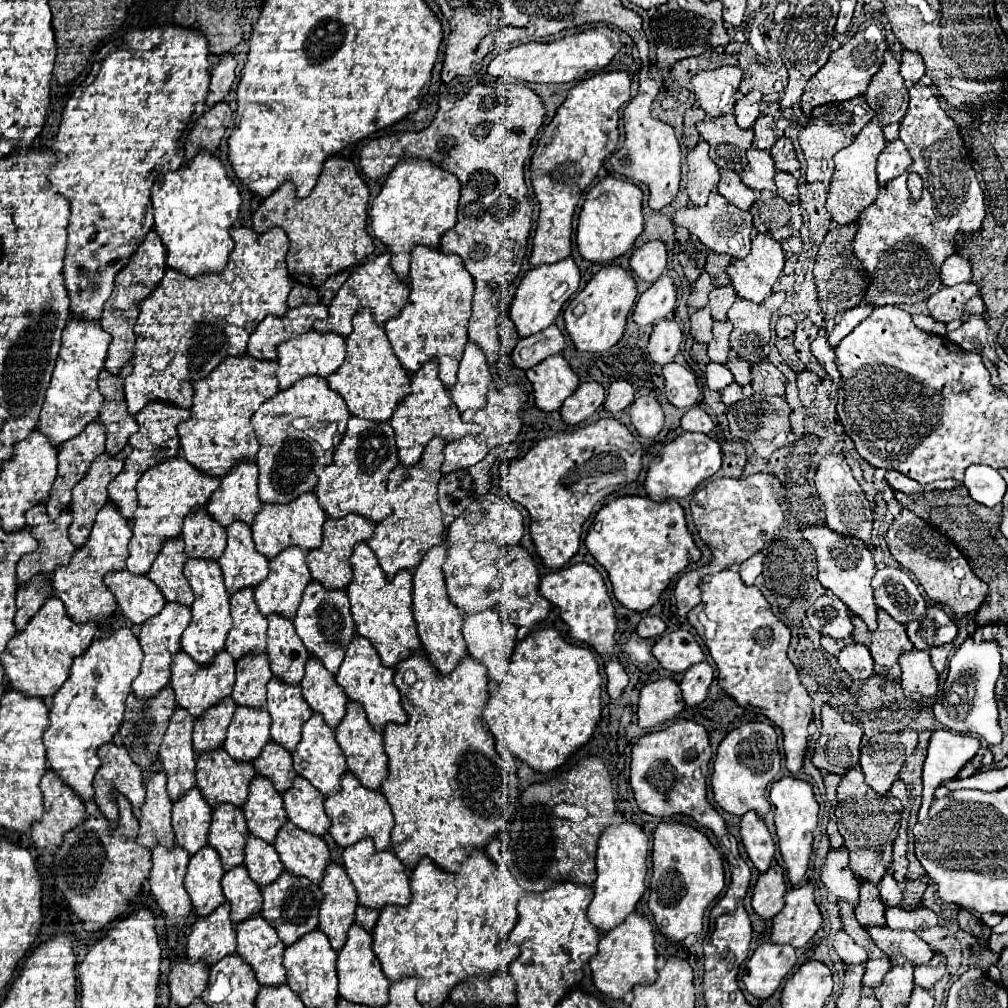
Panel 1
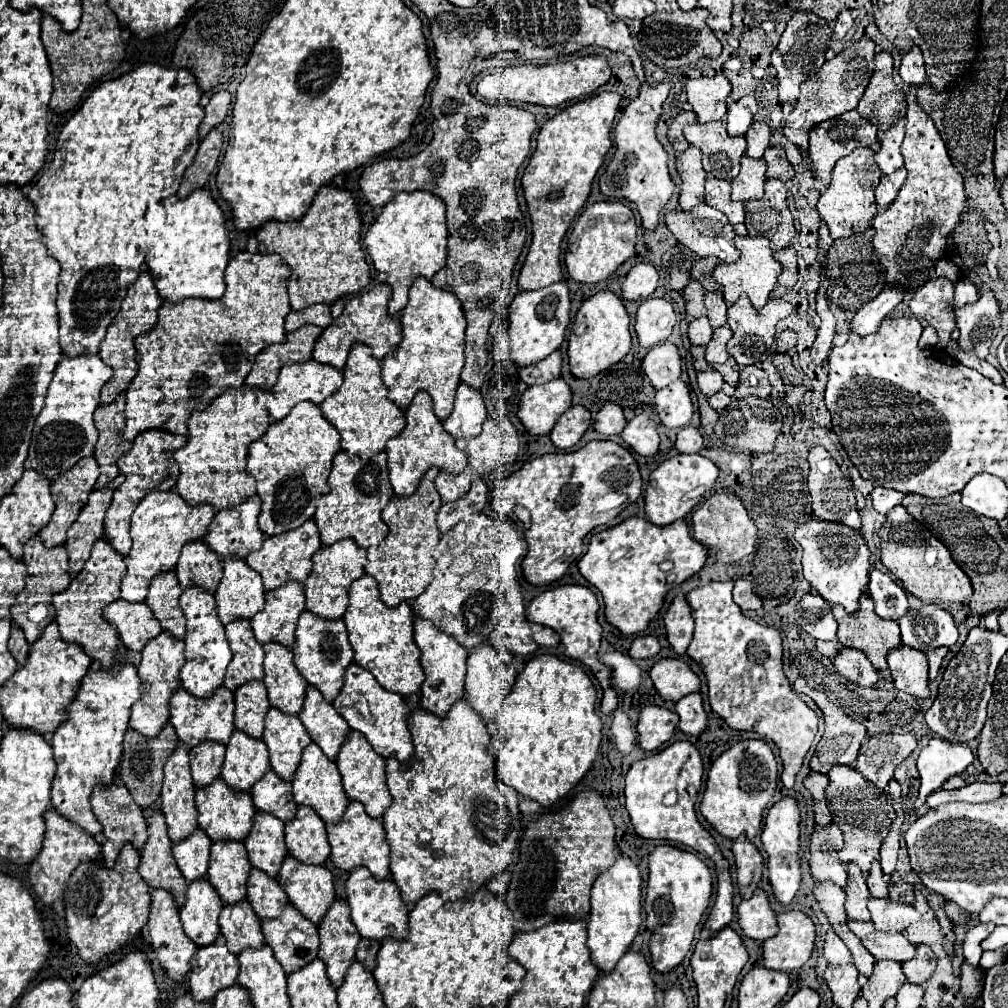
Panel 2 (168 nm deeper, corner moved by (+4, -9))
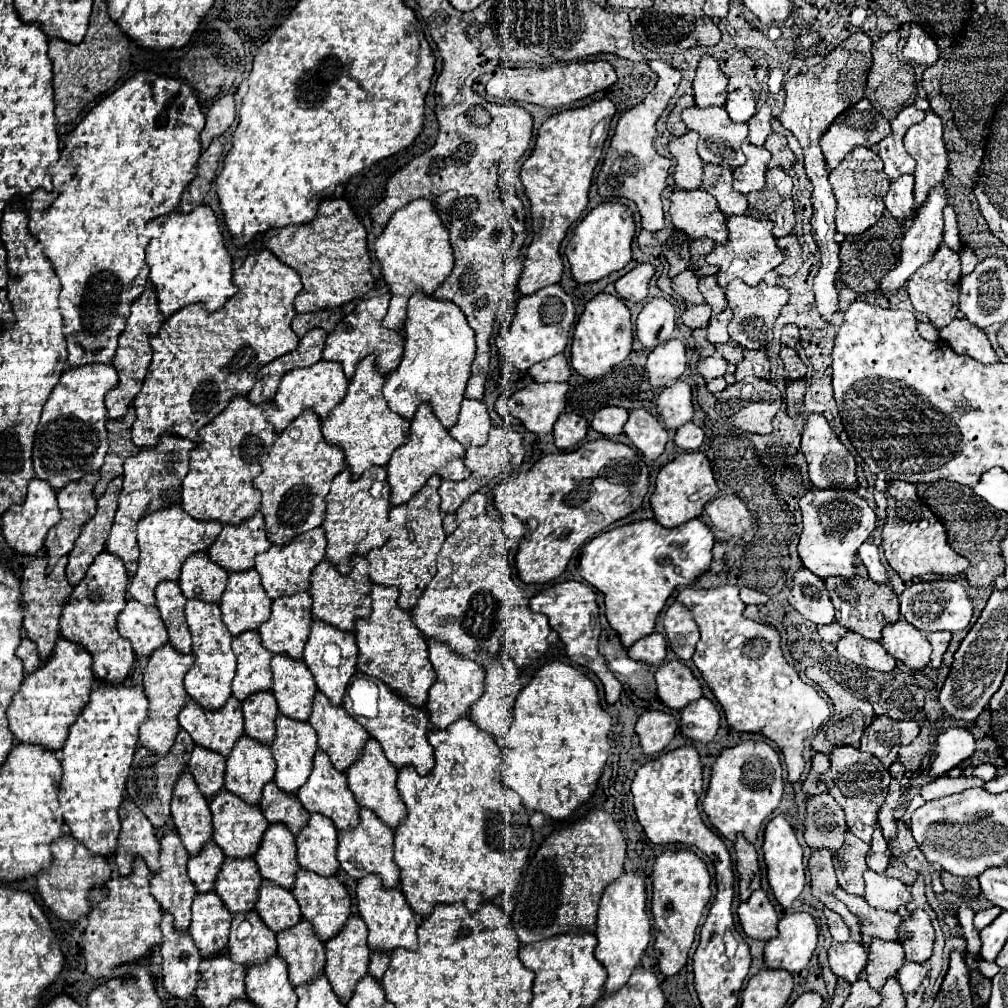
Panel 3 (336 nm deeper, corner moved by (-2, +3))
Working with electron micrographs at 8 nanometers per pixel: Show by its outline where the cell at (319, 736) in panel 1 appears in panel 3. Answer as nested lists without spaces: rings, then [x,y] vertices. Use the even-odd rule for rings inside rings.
[[[317,752],[315,754],[315,762],[313,762],[313,772],[309,776],[309,780],[299,788],[297,798],[301,800],[303,808],[307,812],[317,812],[327,816],[337,830],[353,830],[359,824],[359,804],[355,802],[353,794],[347,788],[347,780],[345,774],[337,772],[331,764],[331,760],[327,758],[327,754]]]

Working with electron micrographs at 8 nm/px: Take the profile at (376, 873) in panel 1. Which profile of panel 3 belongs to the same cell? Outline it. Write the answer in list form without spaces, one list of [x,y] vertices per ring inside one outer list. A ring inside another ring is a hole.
[[[367,876],[357,882],[357,902],[359,914],[369,928],[369,948],[375,952],[391,954],[397,948],[417,950],[417,918],[411,906],[407,904],[401,890],[383,890],[381,880],[377,876]]]

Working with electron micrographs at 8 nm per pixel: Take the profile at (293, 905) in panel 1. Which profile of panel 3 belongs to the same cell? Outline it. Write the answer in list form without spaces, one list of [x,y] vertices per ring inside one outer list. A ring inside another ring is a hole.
[[[301,920],[291,932],[277,934],[279,956],[289,966],[289,980],[293,988],[309,984],[325,970],[325,946],[313,932],[307,920]]]

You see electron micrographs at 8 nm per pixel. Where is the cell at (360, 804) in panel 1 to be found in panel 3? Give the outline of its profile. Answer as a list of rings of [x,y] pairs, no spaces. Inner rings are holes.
[[[361,808],[361,822],[351,832],[339,832],[339,848],[337,848],[337,860],[341,862],[341,868],[353,878],[361,880],[367,874],[381,876],[383,888],[395,888],[399,882],[399,866],[393,860],[393,830],[387,828],[371,810]]]

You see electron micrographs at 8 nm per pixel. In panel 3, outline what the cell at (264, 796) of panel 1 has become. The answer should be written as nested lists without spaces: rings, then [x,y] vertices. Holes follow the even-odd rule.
[[[271,824],[263,836],[261,848],[255,854],[255,862],[265,880],[293,890],[297,864],[297,846],[295,836],[283,828],[283,824]]]

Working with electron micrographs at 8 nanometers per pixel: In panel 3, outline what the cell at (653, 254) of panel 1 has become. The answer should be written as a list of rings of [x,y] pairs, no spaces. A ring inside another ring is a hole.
[[[639,264],[615,282],[615,290],[627,302],[643,302],[647,298],[647,286],[653,274],[655,268],[651,264]]]

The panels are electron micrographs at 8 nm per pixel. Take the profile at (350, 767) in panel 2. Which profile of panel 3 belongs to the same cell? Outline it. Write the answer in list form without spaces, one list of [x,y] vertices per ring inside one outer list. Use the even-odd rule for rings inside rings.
[[[369,738],[361,758],[347,770],[347,786],[353,792],[353,796],[355,796],[355,800],[361,808],[371,808],[381,818],[381,822],[387,824],[393,830],[407,816],[405,814],[405,804],[399,798],[399,790],[397,790],[395,782],[397,782],[397,768],[393,768],[391,762],[385,758],[381,746],[373,738]]]

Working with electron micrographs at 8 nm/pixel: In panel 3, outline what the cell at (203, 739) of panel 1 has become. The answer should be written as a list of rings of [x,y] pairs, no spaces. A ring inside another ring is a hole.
[[[195,746],[193,750],[193,756],[189,760],[189,774],[195,778],[201,794],[205,794],[207,800],[211,800],[217,792],[223,790],[223,776],[225,776],[225,758],[219,756],[219,754],[213,754],[213,752],[207,752],[207,748],[199,748]]]

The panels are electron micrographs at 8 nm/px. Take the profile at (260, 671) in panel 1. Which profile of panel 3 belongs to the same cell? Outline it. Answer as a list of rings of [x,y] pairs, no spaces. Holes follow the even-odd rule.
[[[271,692],[251,694],[243,702],[245,734],[261,744],[271,744],[275,738],[275,718],[279,716],[275,698]]]

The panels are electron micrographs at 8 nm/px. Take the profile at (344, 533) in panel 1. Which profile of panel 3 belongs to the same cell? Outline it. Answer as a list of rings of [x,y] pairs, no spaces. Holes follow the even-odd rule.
[[[355,556],[351,560],[351,574],[341,576],[335,566],[323,560],[311,574],[309,596],[313,598],[313,620],[321,620],[329,626],[335,626],[345,632],[355,632],[355,620],[371,616],[371,582],[369,582],[369,562],[367,558]]]

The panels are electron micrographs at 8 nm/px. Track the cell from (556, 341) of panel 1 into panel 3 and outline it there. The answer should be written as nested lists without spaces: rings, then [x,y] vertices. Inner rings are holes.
[[[563,354],[541,360],[539,364],[535,364],[529,374],[533,376],[535,382],[567,382],[571,372],[569,372],[569,364],[565,360]]]

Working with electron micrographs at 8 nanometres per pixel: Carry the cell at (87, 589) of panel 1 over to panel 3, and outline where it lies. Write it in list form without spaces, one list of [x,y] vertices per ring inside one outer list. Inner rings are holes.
[[[101,552],[89,566],[87,576],[73,590],[61,616],[61,636],[83,646],[93,656],[93,676],[107,684],[121,684],[131,674],[135,660],[129,640],[123,640],[117,632],[117,616],[125,608],[127,584],[129,576],[123,568],[123,562],[109,552]]]

